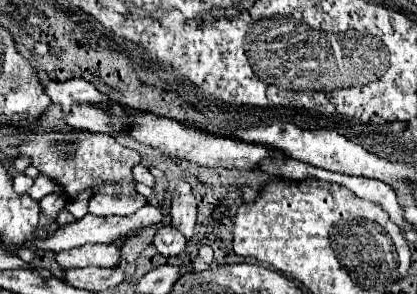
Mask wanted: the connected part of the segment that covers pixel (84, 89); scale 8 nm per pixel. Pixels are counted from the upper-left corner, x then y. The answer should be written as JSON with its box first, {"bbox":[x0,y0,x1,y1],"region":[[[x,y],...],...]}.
{"bbox":[45,78,113,112],"region":[[[73,78],[67,82],[49,82],[45,86],[45,90],[47,90],[47,96],[53,102],[61,104],[67,112],[77,102],[97,102],[97,104],[105,104],[105,102],[111,104],[113,102],[105,94],[101,94],[93,84],[89,84],[87,80],[79,80],[79,78]]]}

